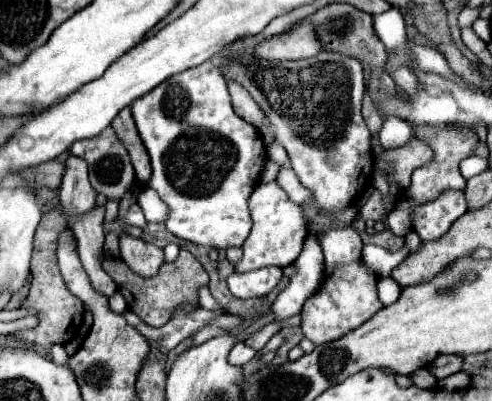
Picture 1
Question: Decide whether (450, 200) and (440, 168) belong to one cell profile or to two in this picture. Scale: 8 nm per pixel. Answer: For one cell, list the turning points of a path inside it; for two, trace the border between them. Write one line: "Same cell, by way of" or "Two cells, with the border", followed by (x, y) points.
Two cells, with the border (412, 229), (411, 213), (415, 205), (432, 201), (433, 199), (436, 199), (439, 195), (441, 195), (441, 193), (444, 193), (448, 190), (464, 190)

